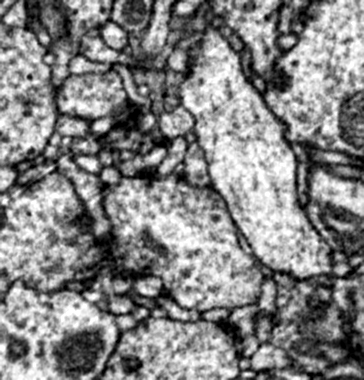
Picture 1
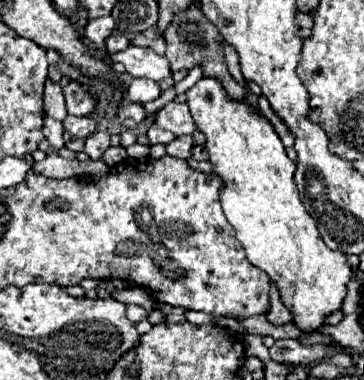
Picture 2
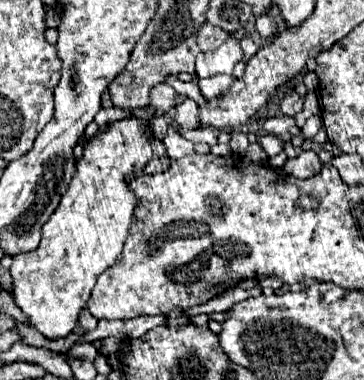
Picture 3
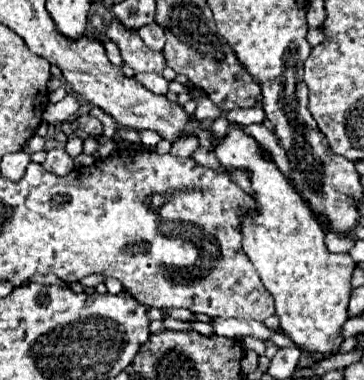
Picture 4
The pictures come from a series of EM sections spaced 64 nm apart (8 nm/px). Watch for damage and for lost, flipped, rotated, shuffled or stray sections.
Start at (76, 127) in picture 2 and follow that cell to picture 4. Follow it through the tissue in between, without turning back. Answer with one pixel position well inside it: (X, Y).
(90, 126)

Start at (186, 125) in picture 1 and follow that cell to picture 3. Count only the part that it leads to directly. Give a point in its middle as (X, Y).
(186, 116)

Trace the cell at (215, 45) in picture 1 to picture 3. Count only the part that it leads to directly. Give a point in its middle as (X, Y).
(84, 235)

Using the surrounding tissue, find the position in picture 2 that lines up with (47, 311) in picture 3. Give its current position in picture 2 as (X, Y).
(316, 311)

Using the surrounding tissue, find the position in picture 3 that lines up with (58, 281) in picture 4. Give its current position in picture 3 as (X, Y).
(305, 281)

